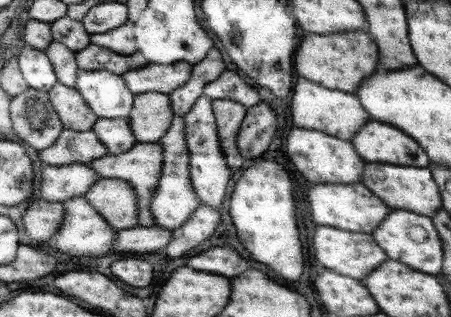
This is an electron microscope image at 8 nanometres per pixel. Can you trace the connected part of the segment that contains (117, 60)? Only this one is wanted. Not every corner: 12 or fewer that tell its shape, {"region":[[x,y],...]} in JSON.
{"region":[[91,43],[77,51],[78,69],[119,75],[149,63],[141,53],[123,57]]}

